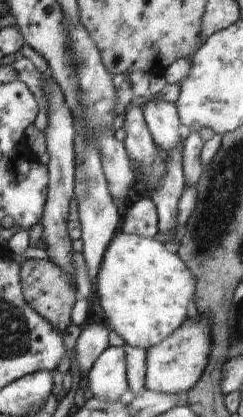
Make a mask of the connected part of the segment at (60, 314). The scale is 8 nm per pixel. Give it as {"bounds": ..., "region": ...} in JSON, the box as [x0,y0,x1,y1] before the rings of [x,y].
{"bounds":[21,259,80,332],"region":[[[28,259],[21,264],[22,283],[25,299],[45,319],[48,319],[58,331],[66,332],[72,321],[71,315],[75,301],[80,298],[77,293],[75,275],[68,275],[49,260]]]}

